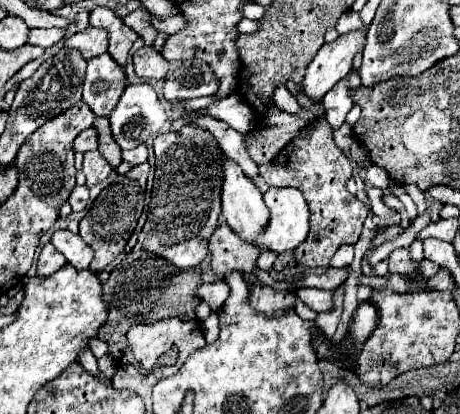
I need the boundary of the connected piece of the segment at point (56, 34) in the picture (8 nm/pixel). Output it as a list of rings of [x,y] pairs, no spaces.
[[[32,29],[28,43],[48,49],[54,43],[58,43],[64,35],[66,35],[66,29]]]

